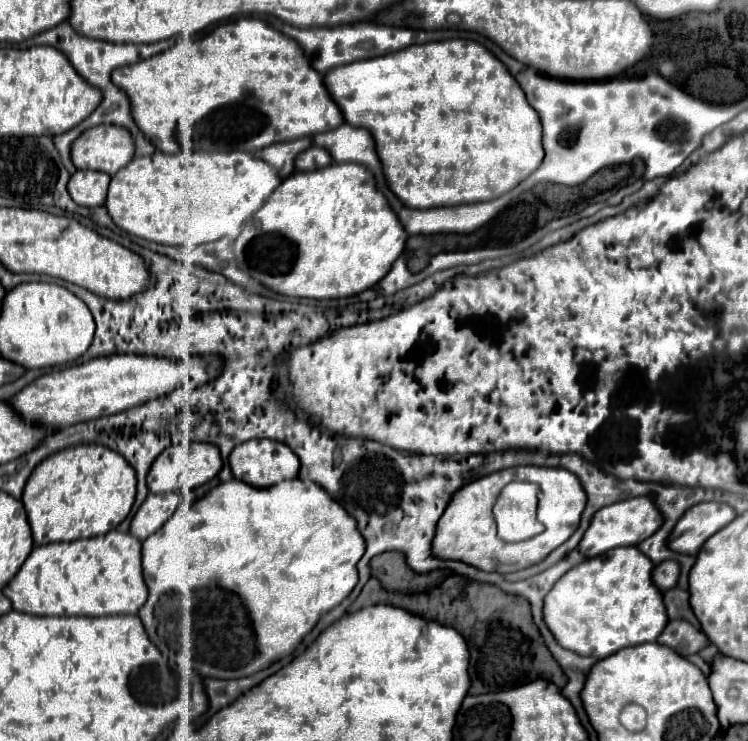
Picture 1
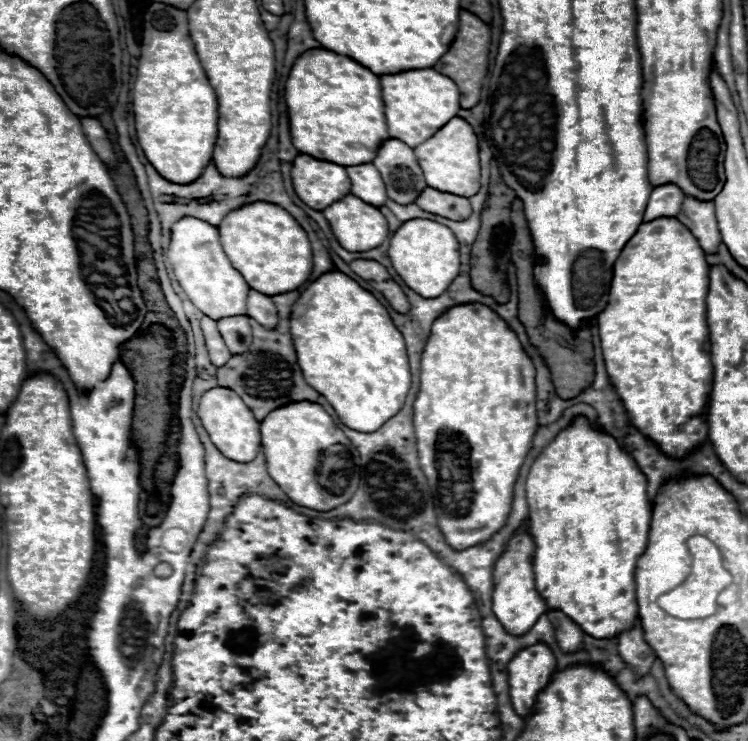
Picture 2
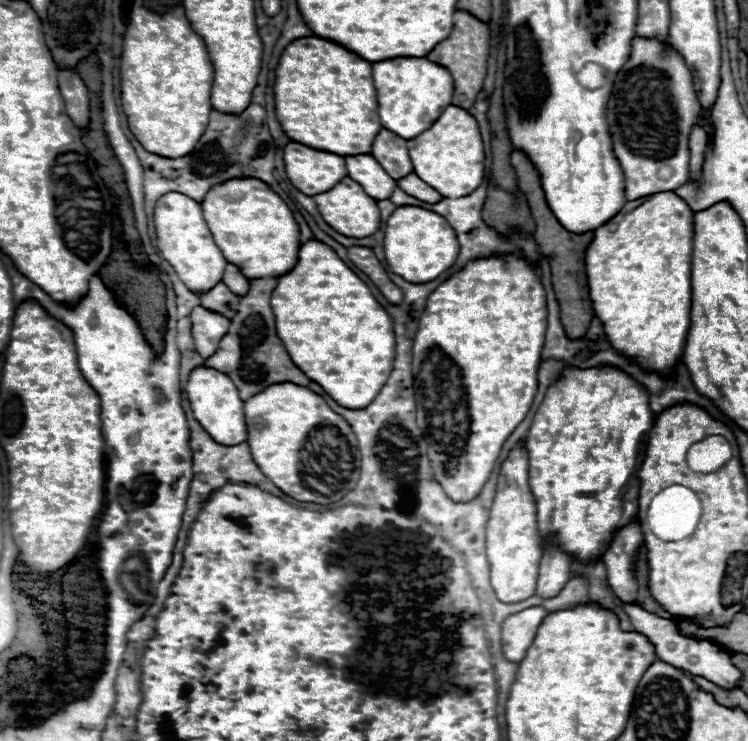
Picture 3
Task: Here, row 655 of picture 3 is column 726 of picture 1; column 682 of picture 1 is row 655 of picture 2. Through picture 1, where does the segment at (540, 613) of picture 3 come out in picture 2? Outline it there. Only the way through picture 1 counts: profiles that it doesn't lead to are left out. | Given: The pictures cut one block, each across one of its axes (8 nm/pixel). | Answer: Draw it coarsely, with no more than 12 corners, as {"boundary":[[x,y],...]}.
{"boundary":[[546,644],[508,662],[510,698],[530,714],[550,682],[556,658]]}

